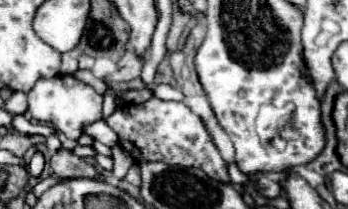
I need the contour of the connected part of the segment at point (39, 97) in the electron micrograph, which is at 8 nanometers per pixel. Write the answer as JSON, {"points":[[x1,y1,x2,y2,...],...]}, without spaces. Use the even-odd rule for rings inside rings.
{"points":[[56,75,52,79,42,79,32,87,32,91,28,93,28,113,32,119,50,123,68,139,76,141,88,125,102,119,102,101,104,97,96,93,90,85,80,83,70,75]]}

